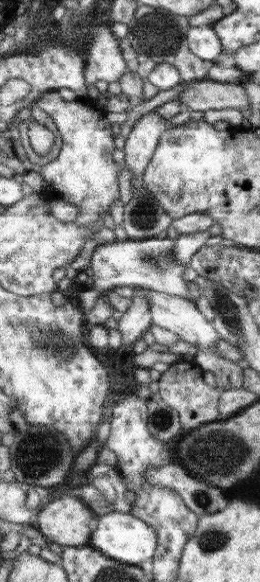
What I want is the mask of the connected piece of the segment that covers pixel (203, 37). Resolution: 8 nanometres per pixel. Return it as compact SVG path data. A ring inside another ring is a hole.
M208 24L192 27L188 36L194 53L203 59L209 60L211 63L217 61L221 55L226 53L223 38L215 25L209 26Z

